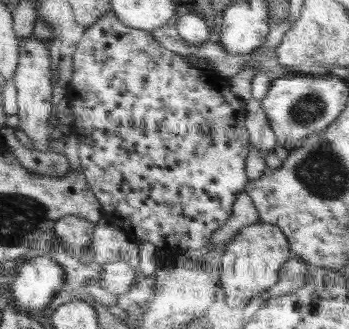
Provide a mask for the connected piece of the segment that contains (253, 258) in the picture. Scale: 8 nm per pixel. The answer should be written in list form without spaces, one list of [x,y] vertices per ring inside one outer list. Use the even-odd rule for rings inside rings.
[[[259,220],[251,226],[241,228],[226,244],[225,252],[221,256],[220,272],[223,292],[233,304],[239,302],[241,306],[245,306],[249,298],[271,288],[279,280],[279,269],[287,262],[290,255],[290,242],[279,226]]]

